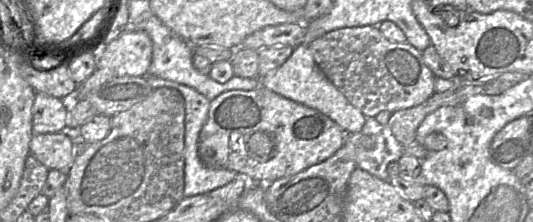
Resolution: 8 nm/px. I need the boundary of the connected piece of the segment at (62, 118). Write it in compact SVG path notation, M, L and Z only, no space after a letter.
M36 93L32 107L32 131L36 134L56 133L68 127L69 101L45 93Z

